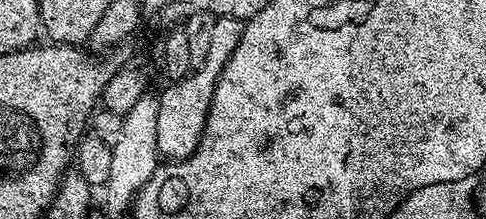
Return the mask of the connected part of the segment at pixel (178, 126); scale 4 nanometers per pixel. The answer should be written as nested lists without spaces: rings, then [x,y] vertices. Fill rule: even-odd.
[[[218,18],[211,32],[211,48],[205,58],[205,64],[195,68],[188,76],[166,85],[166,89],[157,96],[156,139],[159,154],[170,161],[187,159],[199,144],[203,135],[207,115],[211,109],[215,87],[219,83],[224,65],[231,59],[232,53],[243,36],[245,22],[236,18]]]

